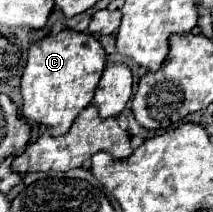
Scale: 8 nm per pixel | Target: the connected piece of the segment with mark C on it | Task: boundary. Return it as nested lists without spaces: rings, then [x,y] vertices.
[[[62,30],[56,36],[46,36],[30,46],[28,64],[20,78],[22,116],[28,122],[52,128],[54,136],[70,130],[74,118],[92,102],[96,84],[104,72],[106,58],[102,44],[86,32]]]

